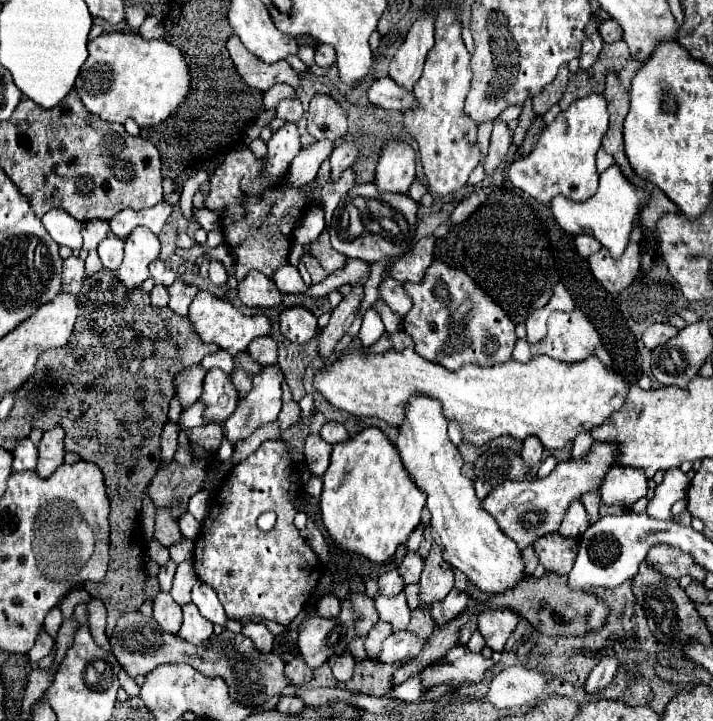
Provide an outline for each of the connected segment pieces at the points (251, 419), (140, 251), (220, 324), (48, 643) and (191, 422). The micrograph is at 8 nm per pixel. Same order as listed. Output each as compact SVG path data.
M277 364L263 366L257 376L253 376L253 388L245 398L237 402L233 416L225 422L225 438L237 444L249 438L255 428L267 422L275 422L281 410L281 382L283 372Z
M135 228L125 240L125 258L115 270L127 290L139 288L149 278L149 264L159 258L159 240L143 228Z
M199 292L189 308L189 320L195 328L195 332L201 336L203 342L213 342L219 348L227 350L231 356L235 356L241 350L247 350L249 342L257 336L265 336L271 330L271 320L265 314L247 316L239 308L235 308L229 300L217 298L211 292Z
M41 630L35 646L29 650L29 658L31 658L33 662L39 662L41 658L45 658L45 656L51 652L53 644L55 644L55 640L53 640L45 630Z
M197 400L193 406L189 406L185 412L183 412L183 420L179 422L181 428L187 426L187 428L193 428L193 426L207 426L209 422L205 422L203 418L203 406L201 406L201 400Z

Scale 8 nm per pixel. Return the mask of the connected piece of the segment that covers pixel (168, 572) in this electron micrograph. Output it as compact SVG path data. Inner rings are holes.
M169 560L167 564L163 564L159 568L159 574L157 574L157 580L159 580L159 586L163 592L169 592L171 590L171 584L173 584L173 576L175 576L175 568L177 564L173 560Z

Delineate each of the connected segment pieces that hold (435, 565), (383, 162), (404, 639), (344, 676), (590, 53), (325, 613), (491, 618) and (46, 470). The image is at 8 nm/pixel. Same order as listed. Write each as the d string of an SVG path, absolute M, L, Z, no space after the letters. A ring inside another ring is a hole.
M433 542L429 556L419 580L421 604L433 604L435 600L445 598L453 588L453 568L443 560L439 546Z
M389 140L383 146L375 168L375 182L381 192L407 194L415 178L415 152L403 140Z
M409 630L395 632L385 640L385 644L381 646L381 652L375 656L375 660L385 662L385 664L399 662L405 656L409 656L413 646L417 646L417 644L419 644L419 638L413 632L409 632Z
M345 652L345 654L341 654L341 656L329 658L329 666L331 666L331 670L333 670L333 674L335 674L335 678L337 678L339 682L347 682L347 680L351 680L351 676L353 676L355 660L353 660L353 656L351 656L349 652Z
M595 16L589 20L589 26L587 26L587 38L585 38L585 46L581 50L581 68L587 70L593 66L593 62L597 60L599 52L601 52L601 46L603 46L603 40L597 32L597 22L595 22Z
M325 594L317 602L317 614L321 618L335 618L339 614L339 610L341 610L341 602L333 594Z
M485 610L477 614L477 628L485 638L487 646L501 652L507 638L517 626L517 614L511 610Z
M51 428L49 432L43 432L43 438L37 446L39 458L37 458L37 468L35 468L35 472L41 478L47 478L57 466L63 464L63 454L65 454L63 436L65 434L61 432L61 428Z

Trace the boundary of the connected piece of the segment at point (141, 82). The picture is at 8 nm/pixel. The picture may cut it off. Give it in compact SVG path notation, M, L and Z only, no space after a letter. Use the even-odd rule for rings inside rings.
M111 32L87 42L89 58L75 82L87 110L107 122L133 118L139 126L163 122L189 94L189 68L179 48L165 40L143 40L139 34Z

